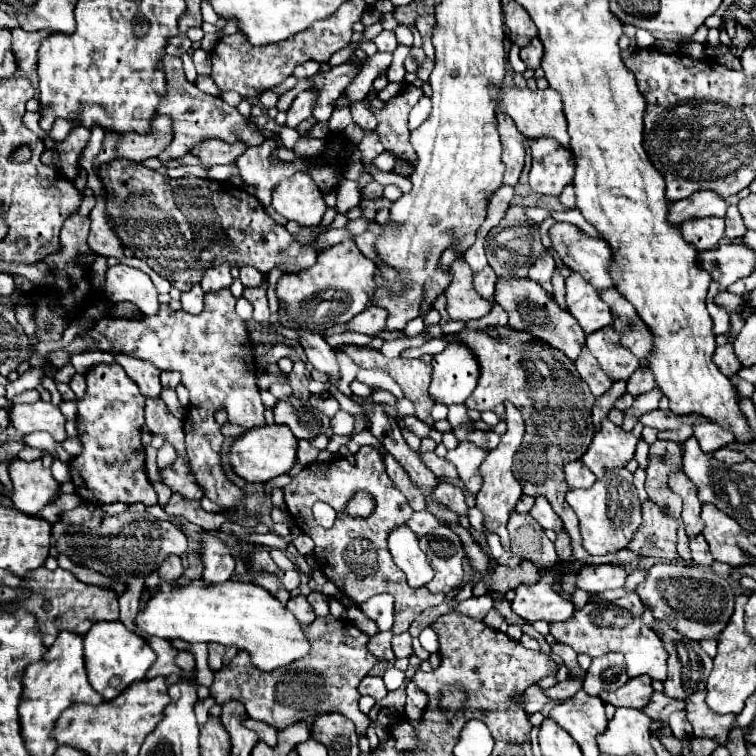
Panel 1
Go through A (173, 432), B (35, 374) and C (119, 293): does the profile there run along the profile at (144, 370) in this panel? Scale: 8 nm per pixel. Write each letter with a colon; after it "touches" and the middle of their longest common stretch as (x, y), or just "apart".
A: touches (152, 398)
B: apart
C: apart

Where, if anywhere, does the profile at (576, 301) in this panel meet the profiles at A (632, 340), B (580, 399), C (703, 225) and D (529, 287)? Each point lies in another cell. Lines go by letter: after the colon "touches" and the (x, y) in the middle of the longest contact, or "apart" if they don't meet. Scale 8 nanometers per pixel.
A: touches (606, 304)
B: apart
C: apart
D: touches (577, 322)

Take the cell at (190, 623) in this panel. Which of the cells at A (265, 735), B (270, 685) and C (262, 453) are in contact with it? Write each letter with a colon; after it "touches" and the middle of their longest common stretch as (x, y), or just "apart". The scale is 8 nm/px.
A: apart
B: touches (282, 665)
C: apart

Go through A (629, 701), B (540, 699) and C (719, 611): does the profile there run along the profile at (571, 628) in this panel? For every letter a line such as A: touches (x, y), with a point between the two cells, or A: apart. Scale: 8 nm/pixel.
A: touches (642, 675)
B: apart
C: touches (641, 602)

